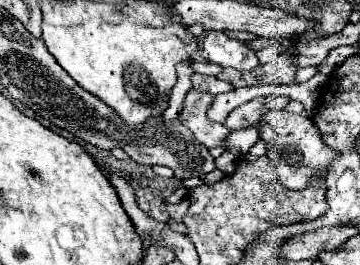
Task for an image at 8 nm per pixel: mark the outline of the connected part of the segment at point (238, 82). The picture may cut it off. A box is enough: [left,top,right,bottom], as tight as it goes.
[217,46,297,88]

